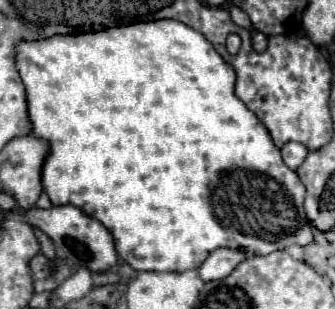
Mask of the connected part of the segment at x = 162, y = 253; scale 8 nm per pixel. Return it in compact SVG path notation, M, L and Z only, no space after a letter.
M156 20L116 26L96 34L52 36L40 42L20 42L16 52L16 68L28 92L28 114L34 126L32 134L50 142L50 154L42 168L44 190L56 206L78 206L88 216L102 222L104 228L114 236L118 256L126 260L134 270L186 272L196 270L200 262L204 262L216 248L242 248L246 254L270 254L288 246L308 246L314 240L312 226L304 214L304 184L300 182L298 174L284 164L280 148L276 148L272 142L266 126L234 94L234 68L200 32L176 20Z

